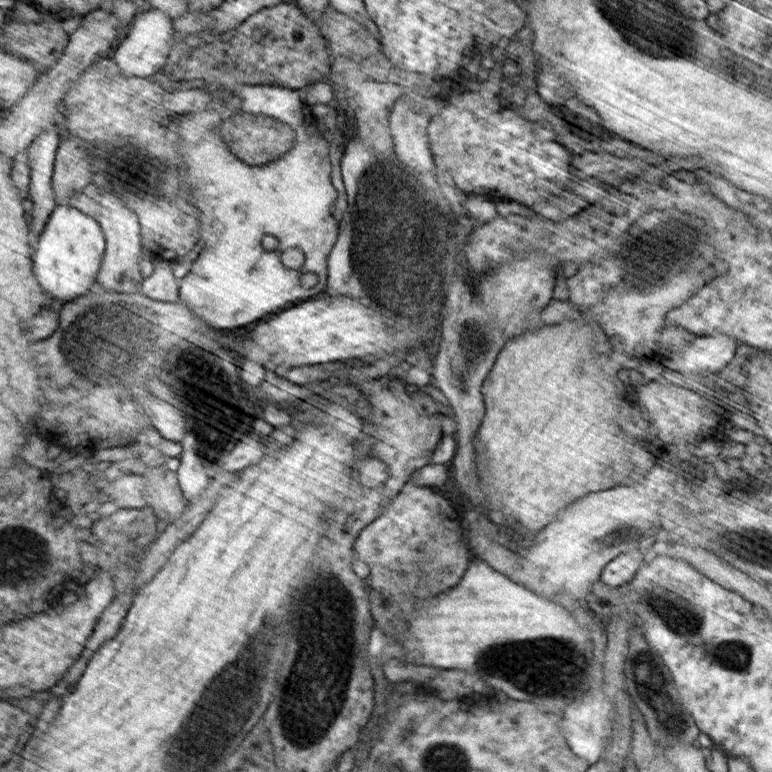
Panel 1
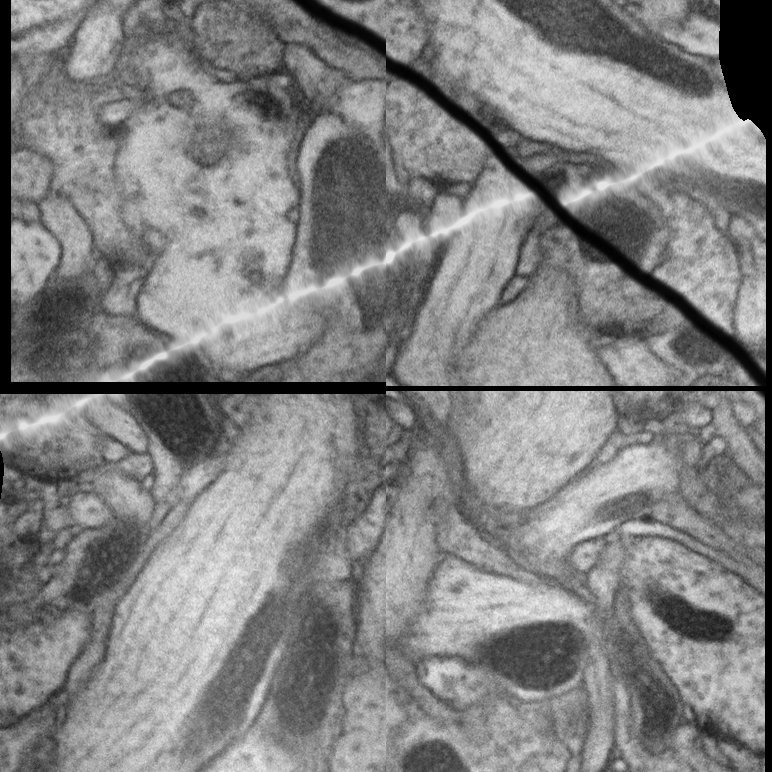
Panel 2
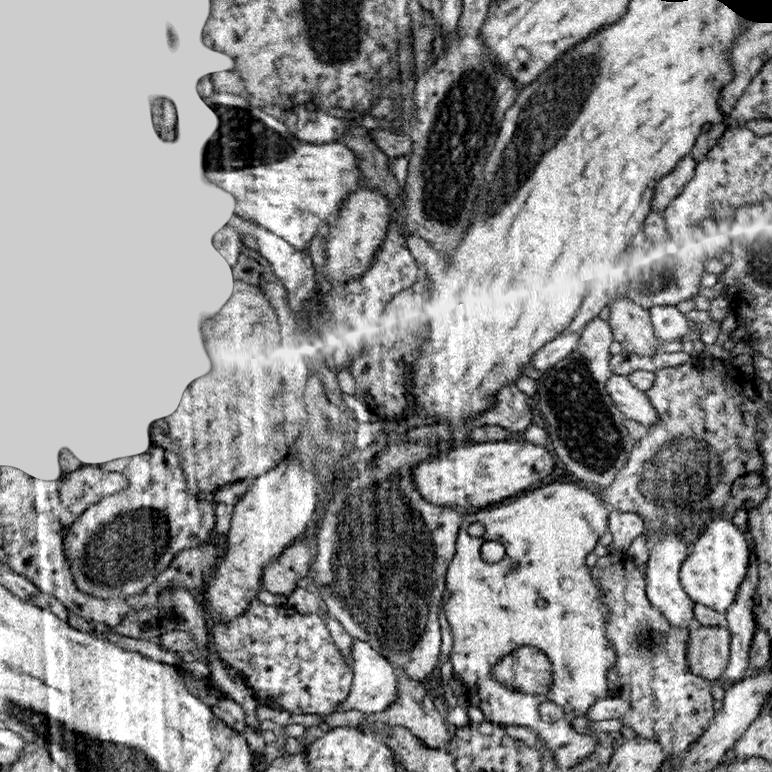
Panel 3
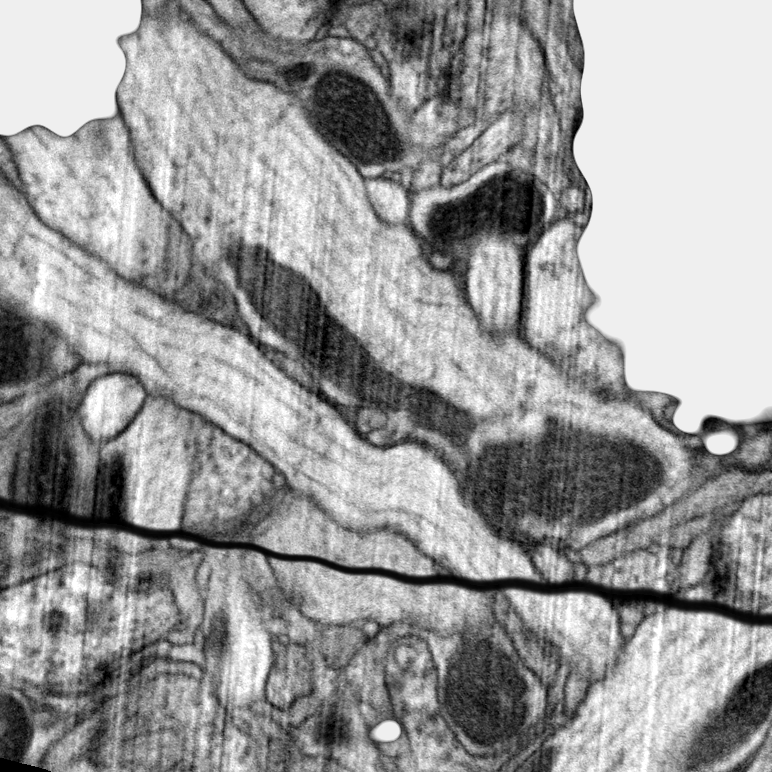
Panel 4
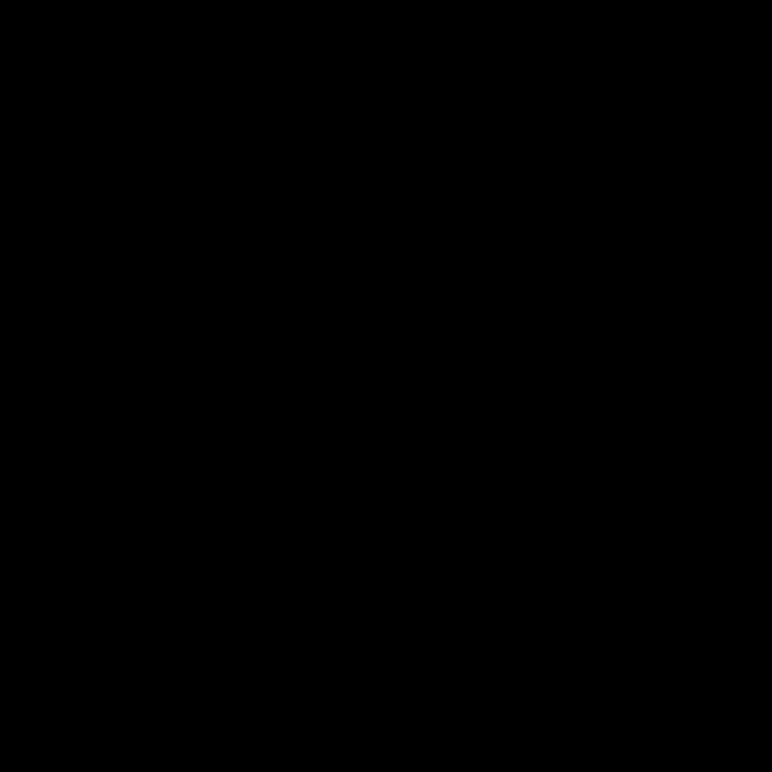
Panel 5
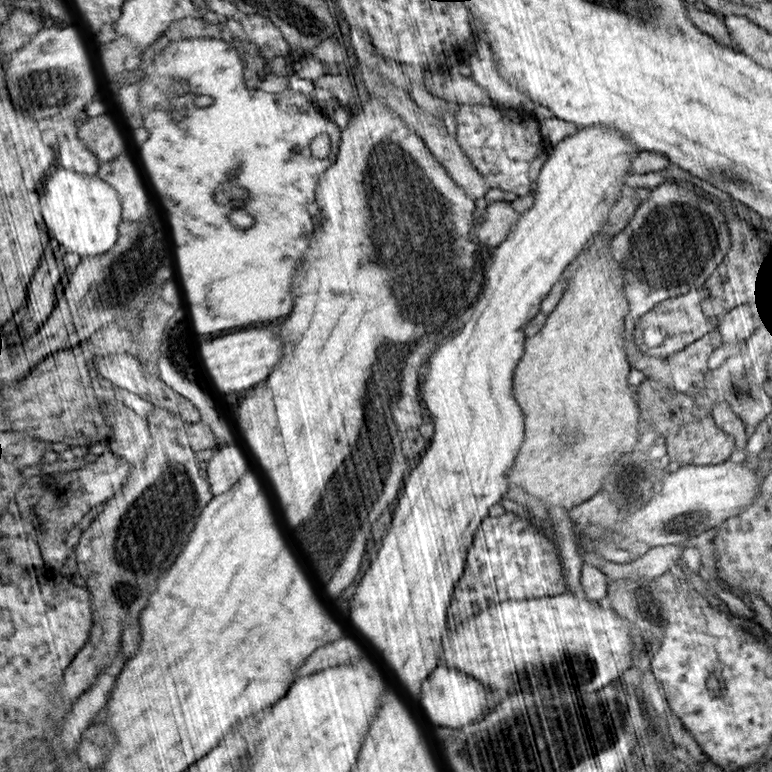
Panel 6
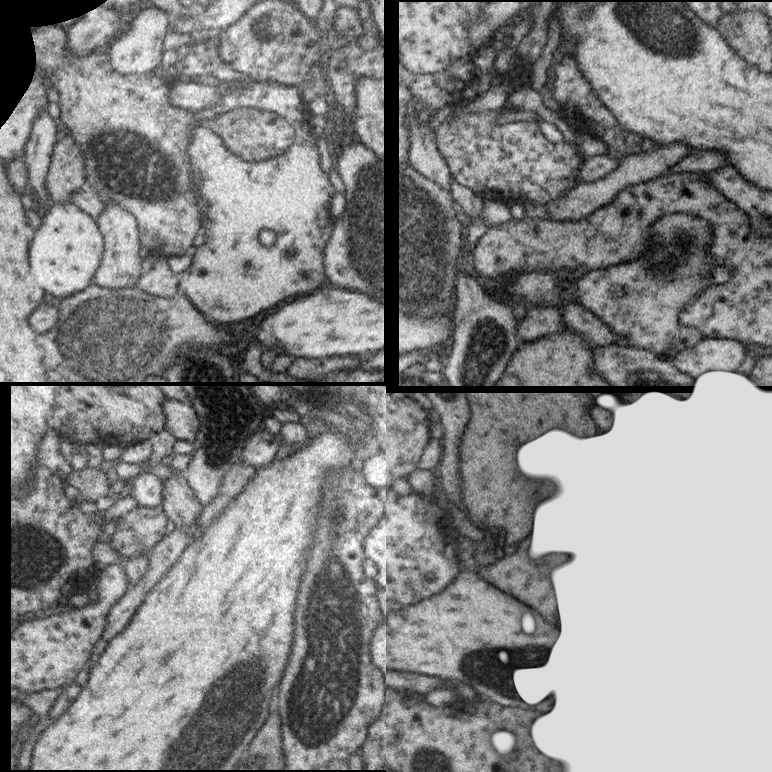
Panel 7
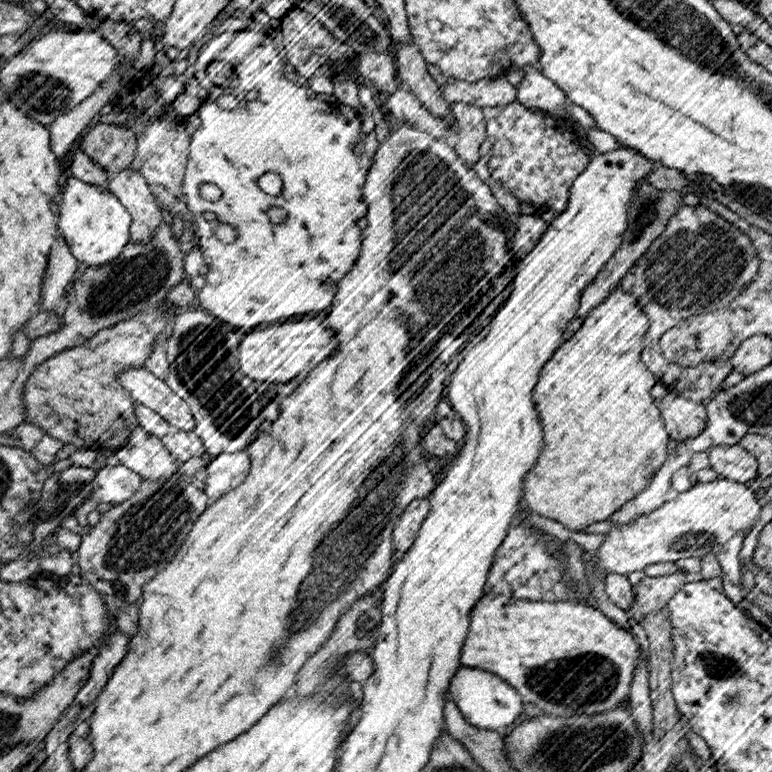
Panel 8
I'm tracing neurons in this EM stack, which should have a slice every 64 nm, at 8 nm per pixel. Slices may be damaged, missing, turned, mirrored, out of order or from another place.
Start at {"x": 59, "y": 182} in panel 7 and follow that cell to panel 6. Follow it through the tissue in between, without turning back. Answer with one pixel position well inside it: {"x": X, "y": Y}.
{"x": 109, "y": 135}

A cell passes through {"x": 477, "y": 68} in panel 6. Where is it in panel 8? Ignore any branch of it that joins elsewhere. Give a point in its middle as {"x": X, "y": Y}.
{"x": 538, "y": 93}

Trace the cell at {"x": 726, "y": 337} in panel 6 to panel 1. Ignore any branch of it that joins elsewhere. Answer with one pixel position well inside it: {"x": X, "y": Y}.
{"x": 707, "y": 355}

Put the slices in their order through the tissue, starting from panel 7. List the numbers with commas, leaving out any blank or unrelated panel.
7, 1, 3, 2, 8, 4, 6

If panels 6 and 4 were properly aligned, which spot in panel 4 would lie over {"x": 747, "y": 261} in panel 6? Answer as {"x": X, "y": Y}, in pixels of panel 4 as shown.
{"x": 450, "y": 765}

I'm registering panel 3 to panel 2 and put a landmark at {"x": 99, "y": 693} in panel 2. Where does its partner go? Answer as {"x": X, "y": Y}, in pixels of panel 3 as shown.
{"x": 665, "y": 144}

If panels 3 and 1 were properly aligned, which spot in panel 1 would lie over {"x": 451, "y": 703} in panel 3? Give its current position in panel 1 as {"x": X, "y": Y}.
{"x": 330, "y": 105}

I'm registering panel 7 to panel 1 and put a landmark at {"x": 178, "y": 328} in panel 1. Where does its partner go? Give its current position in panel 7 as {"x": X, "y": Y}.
{"x": 176, "y": 323}

